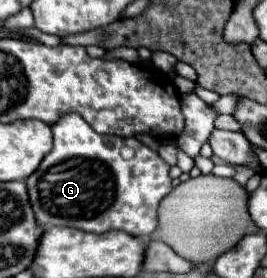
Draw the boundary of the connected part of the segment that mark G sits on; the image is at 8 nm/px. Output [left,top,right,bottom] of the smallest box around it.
[26,113,172,237]

